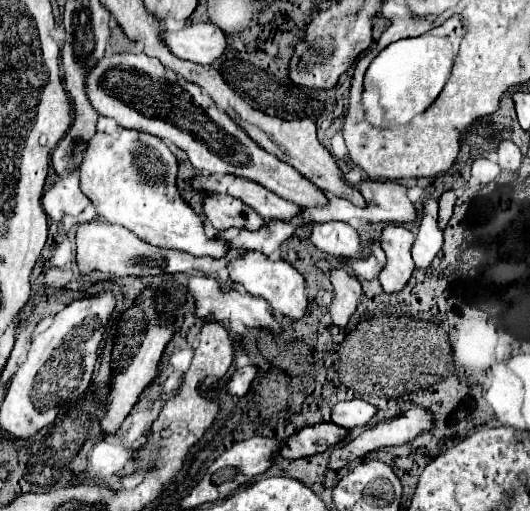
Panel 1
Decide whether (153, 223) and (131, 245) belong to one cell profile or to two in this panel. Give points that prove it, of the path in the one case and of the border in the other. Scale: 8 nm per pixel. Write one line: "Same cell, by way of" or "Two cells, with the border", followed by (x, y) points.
Two cells, with the border (98, 217), (105, 218), (111, 224), (124, 226), (135, 234), (137, 238), (153, 246), (180, 250), (196, 257), (209, 257), (215, 260), (225, 259)

